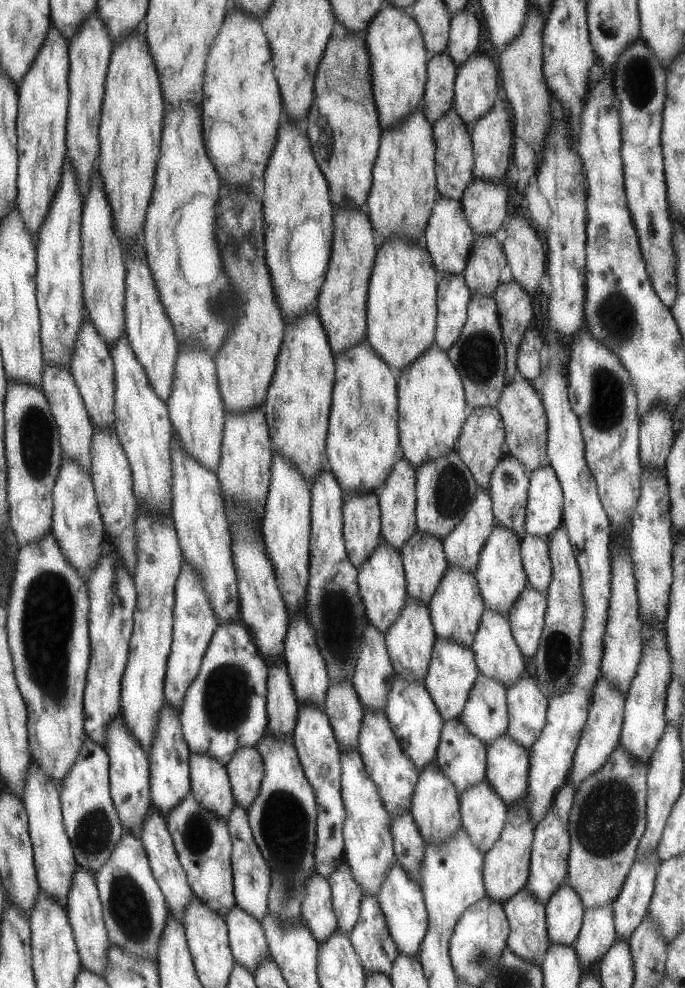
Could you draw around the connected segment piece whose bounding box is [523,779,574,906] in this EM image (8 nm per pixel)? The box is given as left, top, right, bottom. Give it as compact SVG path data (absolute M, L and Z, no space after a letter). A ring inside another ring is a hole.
M565 779L565 782L559 786L557 794L553 796L549 808L545 810L545 816L539 820L539 824L535 826L533 838L529 854L529 874L527 874L527 882L523 888L537 898L543 906L549 900L549 896L559 888L559 884L565 882L566 866L568 852L570 849L569 834L567 834L567 818L569 818L569 809L571 808L574 790L571 782Z

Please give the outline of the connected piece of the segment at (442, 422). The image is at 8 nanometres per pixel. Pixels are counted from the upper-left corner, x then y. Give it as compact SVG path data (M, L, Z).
M435 343L397 373L398 447L413 468L454 450L468 413L461 379Z

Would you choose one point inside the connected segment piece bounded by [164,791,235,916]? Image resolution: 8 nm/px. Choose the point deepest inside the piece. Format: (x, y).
(201, 841)

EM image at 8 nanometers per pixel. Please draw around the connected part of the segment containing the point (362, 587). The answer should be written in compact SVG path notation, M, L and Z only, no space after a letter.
M382 540L375 546L375 550L369 554L367 560L356 568L357 586L359 596L364 604L364 616L371 626L375 626L381 634L387 632L387 628L397 620L399 610L407 599L404 568L398 550L385 544Z

